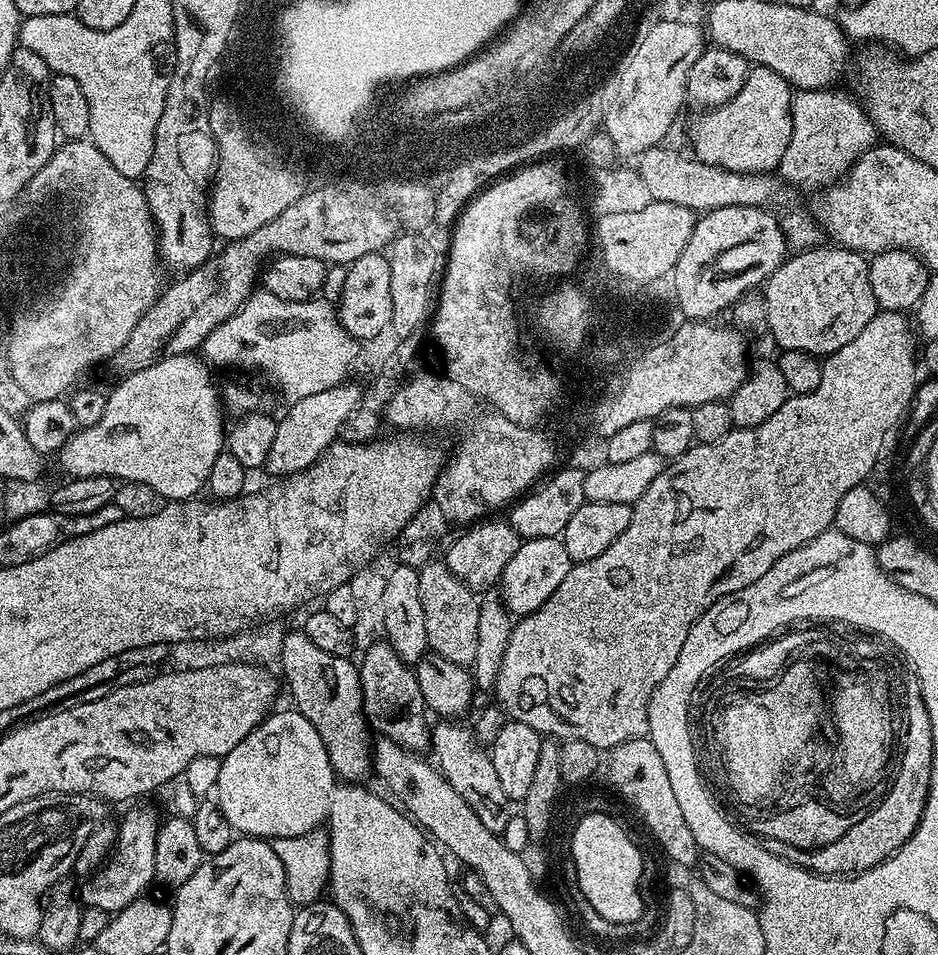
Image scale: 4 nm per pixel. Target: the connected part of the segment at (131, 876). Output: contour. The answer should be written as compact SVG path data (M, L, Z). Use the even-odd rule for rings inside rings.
M132 808L125 814L124 821L119 821L116 847L111 856L79 885L78 895L84 908L97 908L115 914L147 893L144 891L148 883L151 885L156 879L154 842L157 827L158 816L148 808Z

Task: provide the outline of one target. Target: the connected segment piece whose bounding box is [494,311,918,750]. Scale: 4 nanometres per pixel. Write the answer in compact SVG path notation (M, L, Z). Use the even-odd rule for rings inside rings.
M877 311L876 316L866 322L866 330L862 330L862 334L854 338L854 342L846 342L842 350L832 353L821 363L822 382L818 382L815 390L789 395L788 401L777 412L770 414L766 422L753 428L733 427L726 438L713 444L697 442L665 466L662 474L658 474L658 478L654 478L654 482L646 486L642 498L638 498L632 505L630 526L626 526L626 530L622 530L622 534L618 534L618 538L614 538L614 542L610 542L610 546L606 546L606 550L602 550L598 558L590 558L581 564L573 563L566 578L562 578L562 586L558 586L558 590L554 590L554 594L550 594L550 598L546 598L546 602L542 602L538 610L534 610L529 616L519 617L513 623L494 687L494 695L497 696L495 699L503 708L507 719L530 726L544 738L555 738L560 742L590 742L590 746L601 750L617 748L627 740L645 739L648 734L650 694L654 694L658 682L666 678L666 673L674 667L678 654L682 654L682 642L686 642L686 634L690 634L694 622L702 618L704 611L715 600L726 594L734 594L734 590L750 586L750 582L758 582L758 578L762 578L762 574L766 574L766 570L770 570L770 566L774 566L778 558L790 554L790 550L798 550L798 546L818 538L818 534L829 531L836 518L838 502L842 502L842 494L846 494L846 490L861 487L869 479L878 449L889 439L888 431L905 419L917 389L918 344L916 348L915 339L917 337L905 313Z

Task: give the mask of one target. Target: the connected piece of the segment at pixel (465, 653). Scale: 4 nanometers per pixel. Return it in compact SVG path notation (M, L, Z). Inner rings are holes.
M443 559L419 565L418 598L422 598L422 618L426 618L428 647L442 658L468 668L475 662L478 649L478 616L480 600L473 589L460 581Z

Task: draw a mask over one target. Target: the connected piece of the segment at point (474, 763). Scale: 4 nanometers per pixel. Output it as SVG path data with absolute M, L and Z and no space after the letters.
M448 718L436 723L431 725L430 752L431 755L436 755L435 763L439 772L450 782L450 786L454 786L454 790L458 790L458 794L462 794L462 798L466 798L466 806L470 806L470 810L478 814L486 830L502 834L506 830L506 822L510 822L510 818L514 815L514 808L508 796L502 791L491 755L480 746L471 727L463 728L460 722L453 722Z

